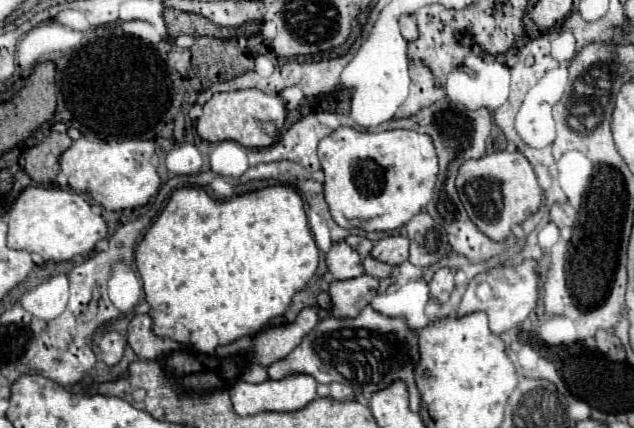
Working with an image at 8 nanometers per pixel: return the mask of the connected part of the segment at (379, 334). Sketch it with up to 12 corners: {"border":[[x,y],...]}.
{"border":[[366,305],[322,319],[270,379],[308,373],[372,395],[400,379],[418,339]]}

